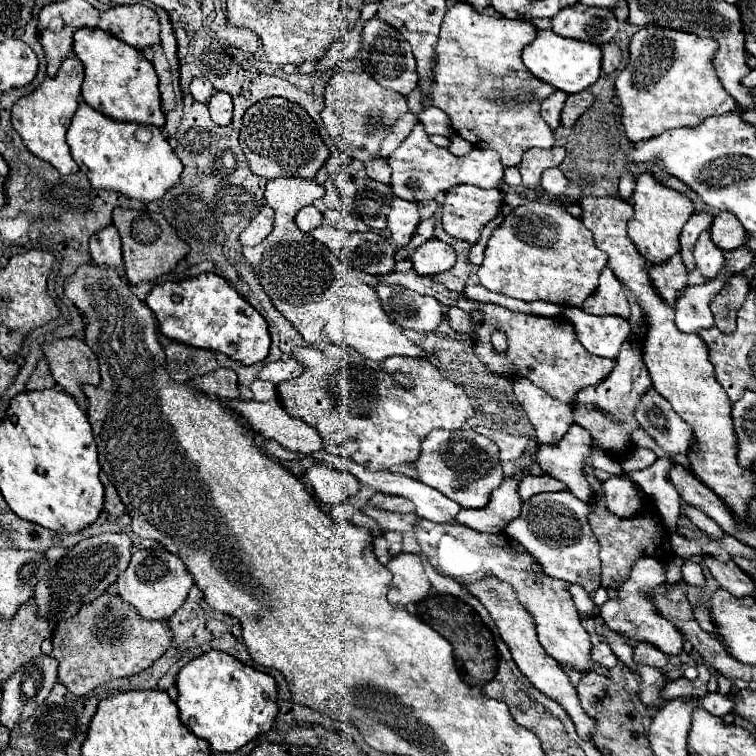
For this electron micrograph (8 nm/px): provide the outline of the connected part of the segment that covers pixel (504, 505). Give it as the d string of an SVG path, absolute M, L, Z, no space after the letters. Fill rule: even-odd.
M508 476L490 494L490 502L480 510L460 510L456 516L458 524L470 526L476 532L500 534L516 516L520 516L522 500L518 496L520 476Z

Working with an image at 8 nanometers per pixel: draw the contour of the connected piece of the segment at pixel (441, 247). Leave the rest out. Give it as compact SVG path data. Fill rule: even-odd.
M428 240L418 248L418 252L412 254L410 262L412 270L416 270L418 276L436 276L454 266L456 254L452 246L440 240Z

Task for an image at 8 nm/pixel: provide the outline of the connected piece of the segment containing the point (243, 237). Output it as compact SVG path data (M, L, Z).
M264 206L258 216L248 224L248 228L240 234L240 244L246 246L256 246L264 240L264 236L268 236L268 232L272 232L272 224L274 224L274 212L270 206Z

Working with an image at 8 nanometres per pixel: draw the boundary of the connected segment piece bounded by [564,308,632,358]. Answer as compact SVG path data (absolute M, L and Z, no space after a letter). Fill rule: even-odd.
M566 308L564 314L576 326L580 344L596 356L616 358L622 342L632 332L628 320L620 316L590 316L580 308Z

